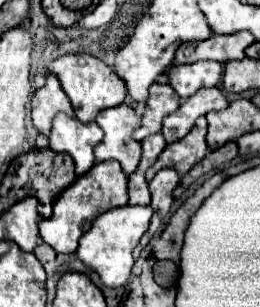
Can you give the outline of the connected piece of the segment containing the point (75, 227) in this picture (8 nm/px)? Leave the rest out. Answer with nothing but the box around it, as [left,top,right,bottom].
[40,161,128,253]

